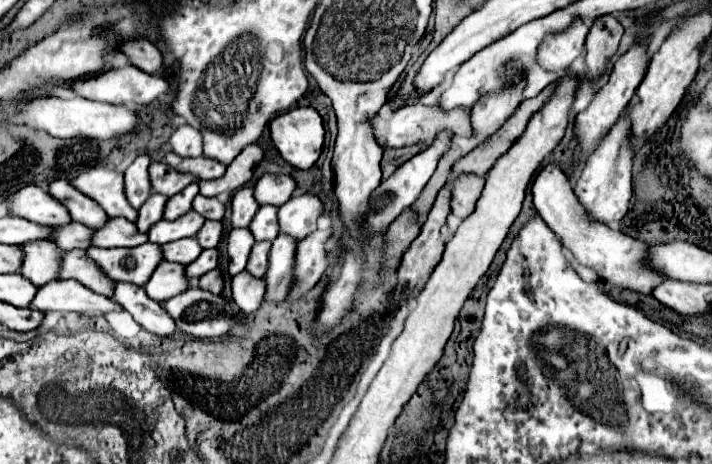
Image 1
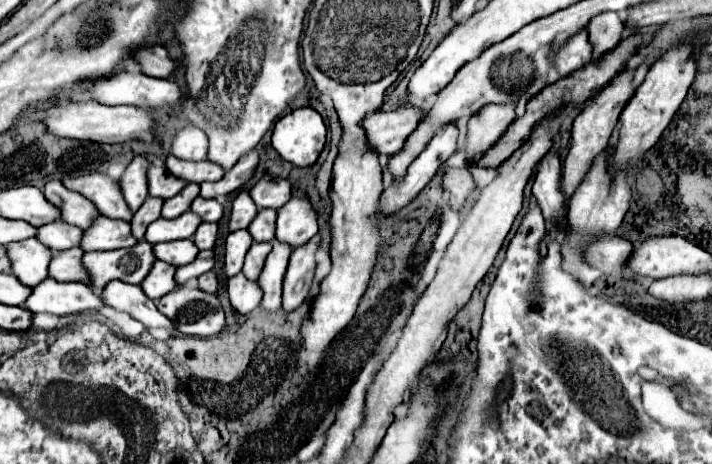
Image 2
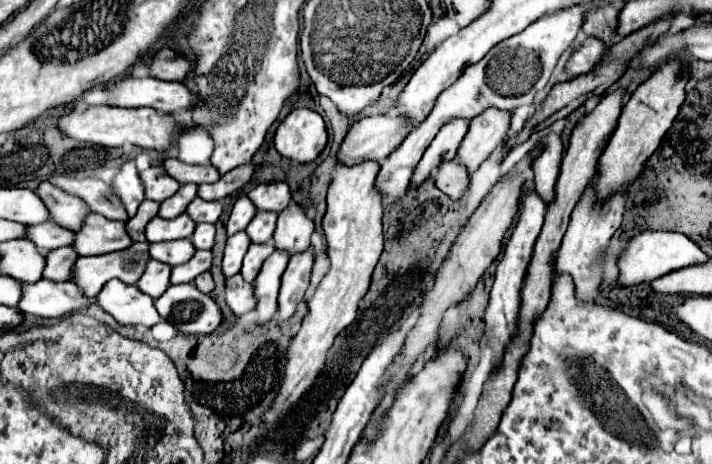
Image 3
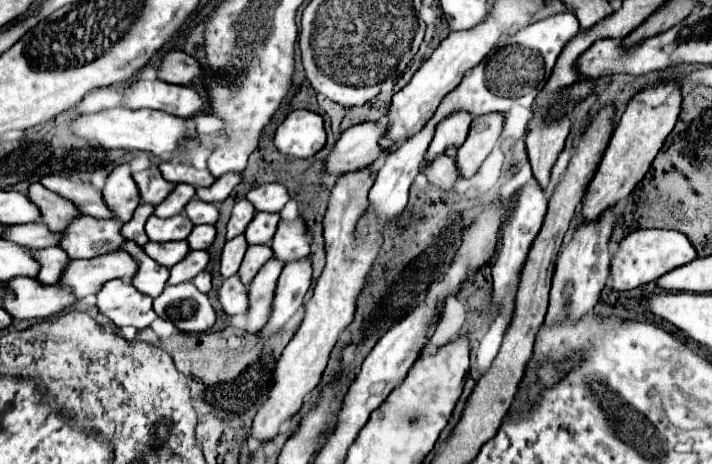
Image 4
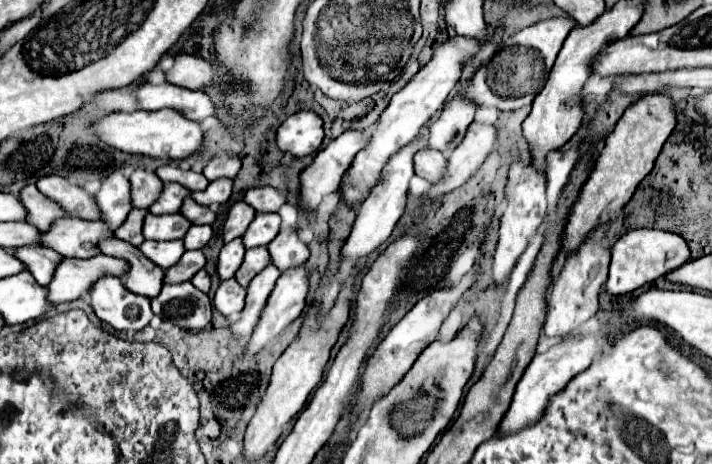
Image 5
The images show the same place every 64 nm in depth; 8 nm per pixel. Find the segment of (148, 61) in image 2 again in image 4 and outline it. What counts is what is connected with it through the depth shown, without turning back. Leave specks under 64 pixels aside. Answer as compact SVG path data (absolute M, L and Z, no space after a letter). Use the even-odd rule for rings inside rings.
M170 50L164 54L160 66L158 66L158 78L172 84L190 84L196 78L202 78L202 66L180 50Z

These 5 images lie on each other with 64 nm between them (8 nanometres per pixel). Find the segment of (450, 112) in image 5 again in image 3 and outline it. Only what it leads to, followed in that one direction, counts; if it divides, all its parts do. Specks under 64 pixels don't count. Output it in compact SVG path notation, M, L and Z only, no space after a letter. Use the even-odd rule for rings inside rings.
M456 118L448 124L444 124L440 128L440 132L436 134L436 138L432 140L432 144L426 148L424 156L420 158L420 162L414 168L414 174L410 178L410 188L418 188L424 180L428 180L432 176L432 172L444 162L444 160L452 160L456 156L456 150L462 142L462 138L468 132L468 122L462 118Z

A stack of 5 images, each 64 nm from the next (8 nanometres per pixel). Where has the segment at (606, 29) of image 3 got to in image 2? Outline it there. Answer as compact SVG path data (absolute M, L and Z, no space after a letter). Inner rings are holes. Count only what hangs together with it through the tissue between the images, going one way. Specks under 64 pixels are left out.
M604 12L590 20L588 24L588 42L592 44L592 62L598 62L608 50L616 48L622 40L624 22L616 12Z

